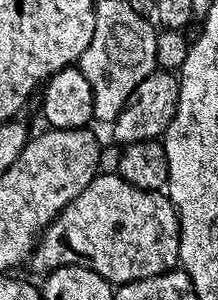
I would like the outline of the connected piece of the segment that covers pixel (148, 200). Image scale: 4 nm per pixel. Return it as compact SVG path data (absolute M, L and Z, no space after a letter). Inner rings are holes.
M97 173L94 180L90 180L90 184L86 184L86 188L82 188L82 192L78 192L78 196L74 196L74 200L70 200L70 204L66 204L66 208L62 208L62 212L58 215L49 226L44 229L40 235L40 241L36 243L36 249L32 252L30 266L41 272L57 270L63 266L81 266L82 268L90 268L94 272L98 272L98 276L102 276L107 282L119 284L121 282L129 282L130 280L142 280L146 276L158 276L162 272L173 269L180 260L180 217L176 215L176 206L169 200L167 193L159 190L143 190L142 188L134 188L134 184L130 184L119 173L104 174Z

